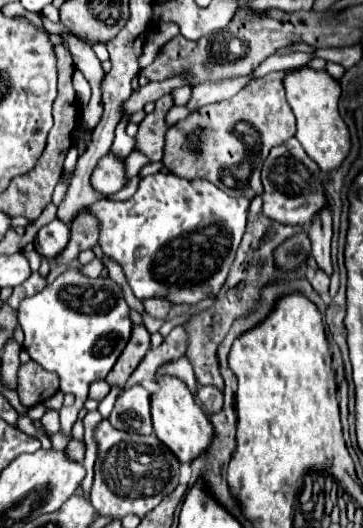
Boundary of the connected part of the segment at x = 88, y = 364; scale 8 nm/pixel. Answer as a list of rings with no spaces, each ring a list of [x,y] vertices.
[[[67,268],[43,292],[21,300],[17,314],[25,332],[23,348],[37,364],[59,376],[61,392],[75,396],[75,404],[59,412],[61,428],[71,432],[77,414],[89,398],[89,384],[105,380],[131,338],[133,322],[123,290],[111,278],[89,278],[79,268]]]

